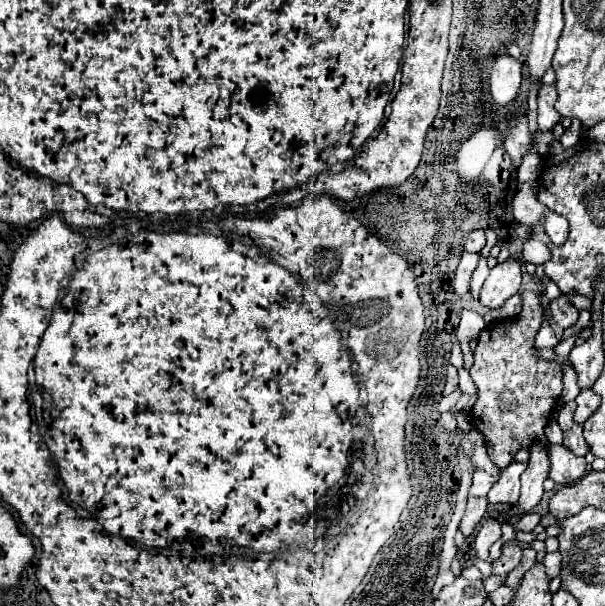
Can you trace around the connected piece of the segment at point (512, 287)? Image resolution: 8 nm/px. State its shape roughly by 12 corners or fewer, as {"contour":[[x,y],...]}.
{"contour":[[511,255],[497,263],[479,299],[497,309],[519,291],[521,263]]}

